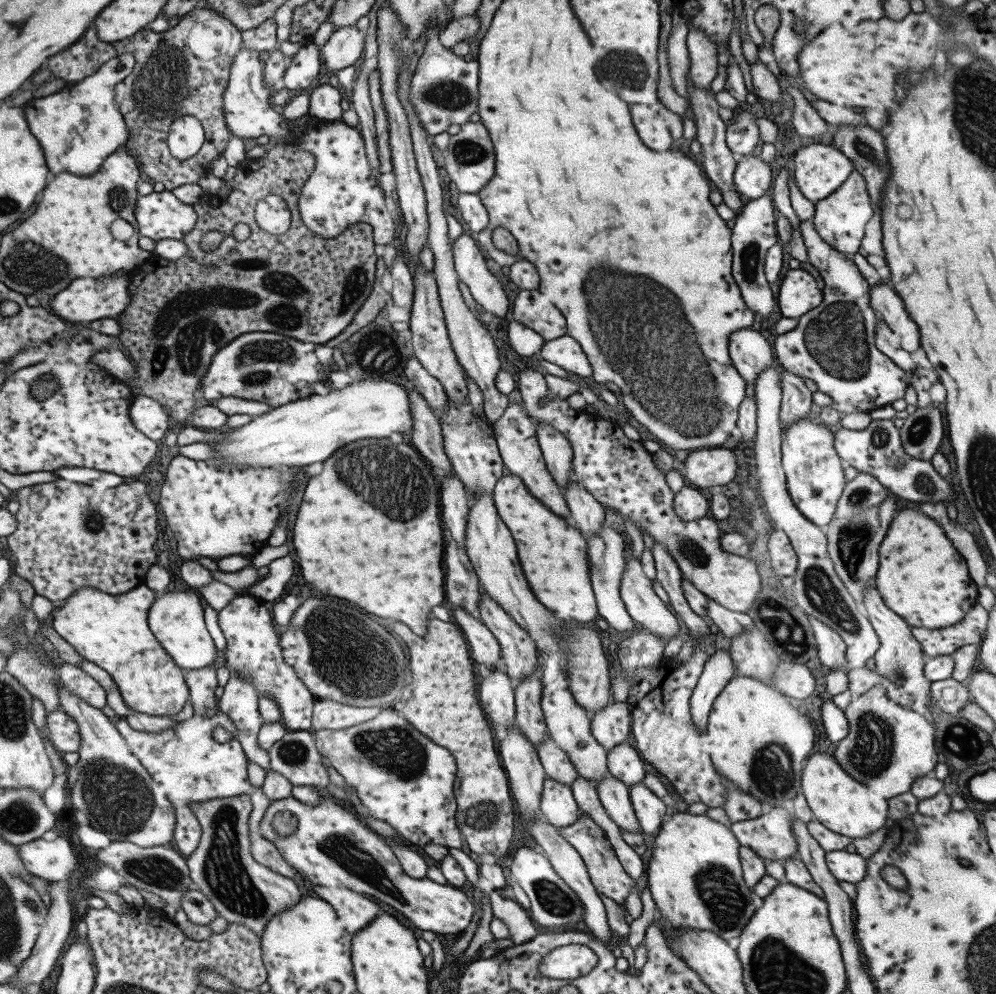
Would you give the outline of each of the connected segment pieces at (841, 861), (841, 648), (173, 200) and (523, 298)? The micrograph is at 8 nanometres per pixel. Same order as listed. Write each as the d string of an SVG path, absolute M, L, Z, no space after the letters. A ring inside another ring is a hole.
M845 850L825 852L828 870L838 880L856 884L866 876L867 859L858 853L848 853Z
M807 614L808 620L816 636L818 644L818 658L828 670L842 670L844 674L850 672L846 661L846 643L837 632L826 626L820 619Z
M171 191L139 197L135 207L136 232L154 241L184 238L198 220L191 204L182 203Z
M539 289L522 290L512 304L512 318L542 335L546 341L567 334L567 322L560 309Z

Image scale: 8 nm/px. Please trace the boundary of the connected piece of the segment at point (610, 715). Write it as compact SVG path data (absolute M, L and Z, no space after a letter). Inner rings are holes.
M624 702L610 704L598 710L590 718L591 735L606 750L613 749L622 743L632 743L632 715L628 711L628 704Z

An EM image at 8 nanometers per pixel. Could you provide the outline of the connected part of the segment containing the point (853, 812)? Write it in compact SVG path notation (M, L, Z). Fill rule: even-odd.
M826 752L815 753L804 763L801 790L813 812L813 818L818 822L836 834L850 838L864 838L880 827L888 828L885 824L886 816L870 816L872 812L868 812L872 808L872 791L858 780L854 780L850 774L846 774L846 770L840 766L834 755Z

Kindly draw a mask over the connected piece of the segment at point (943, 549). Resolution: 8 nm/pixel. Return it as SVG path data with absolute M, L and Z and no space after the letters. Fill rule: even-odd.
M902 510L890 524L880 546L880 568L876 587L886 603L911 627L941 629L960 622L976 604L978 590L964 558L946 538L944 530L926 514Z

